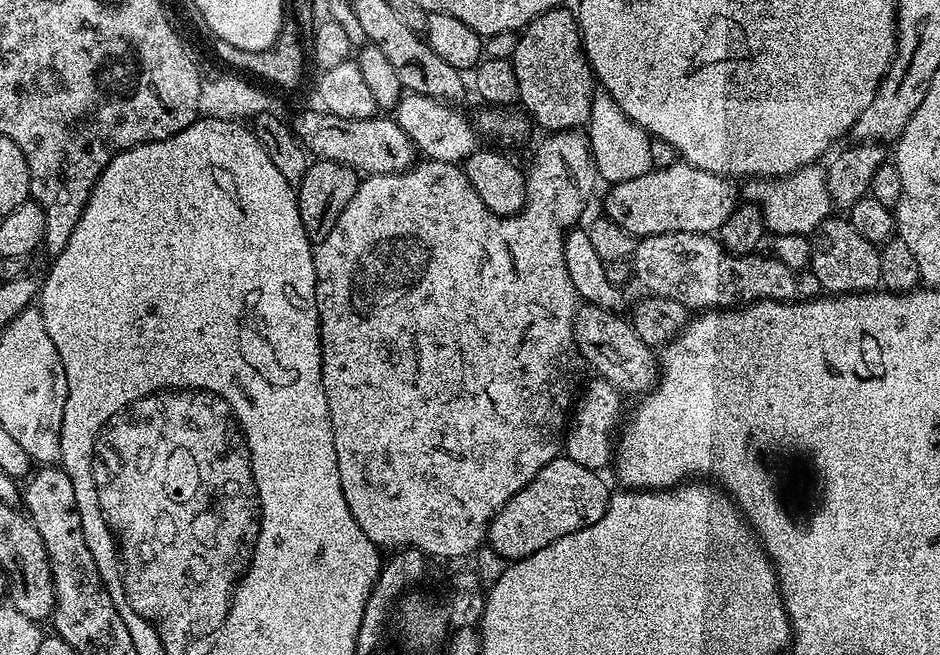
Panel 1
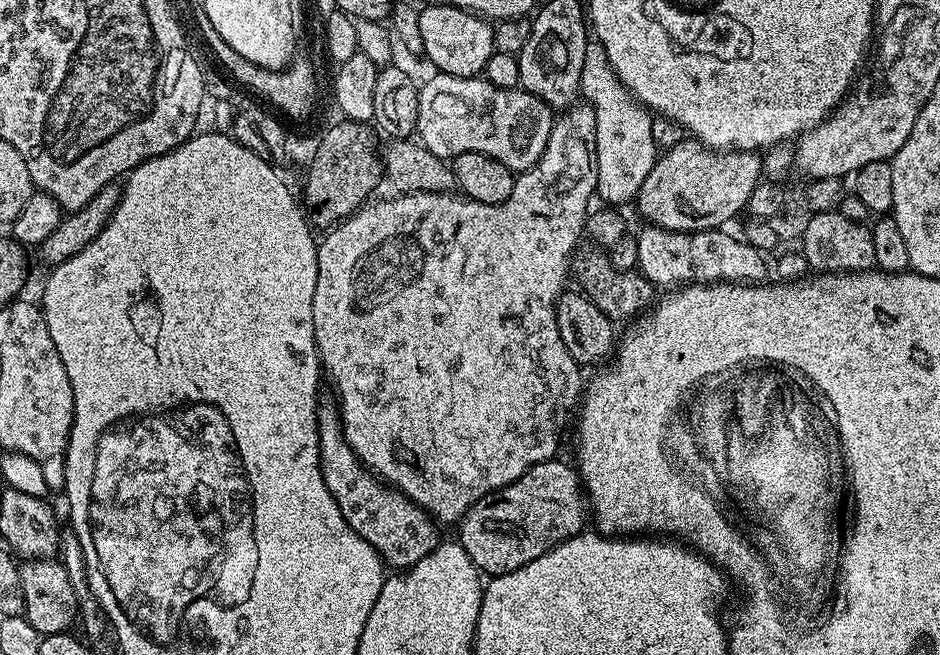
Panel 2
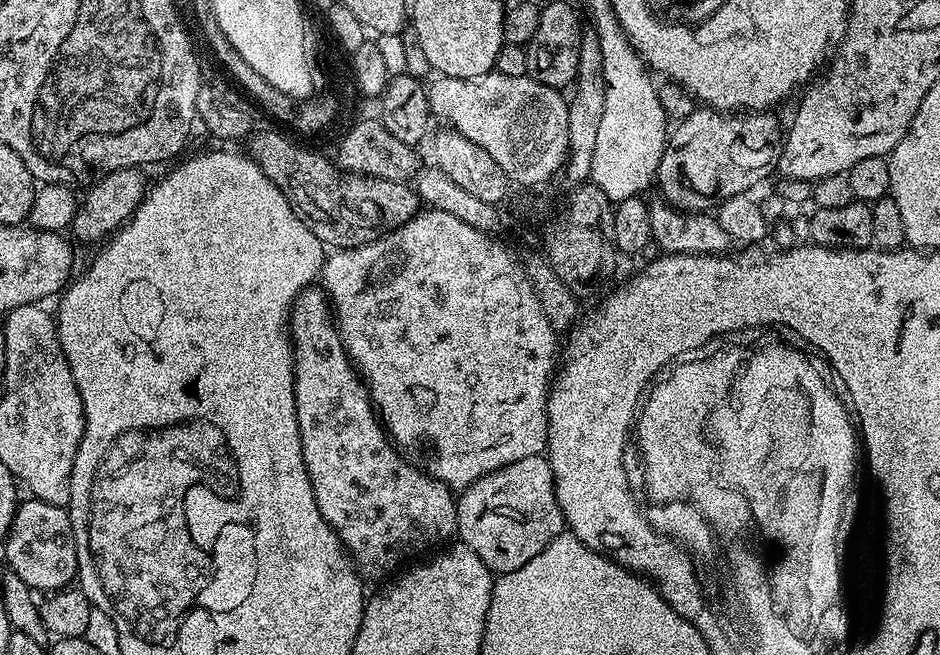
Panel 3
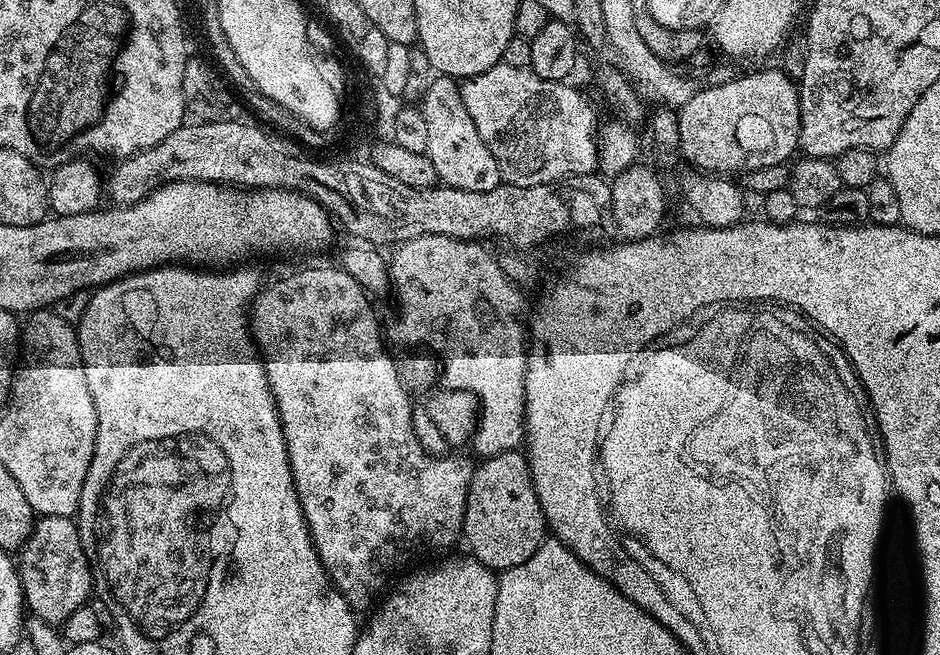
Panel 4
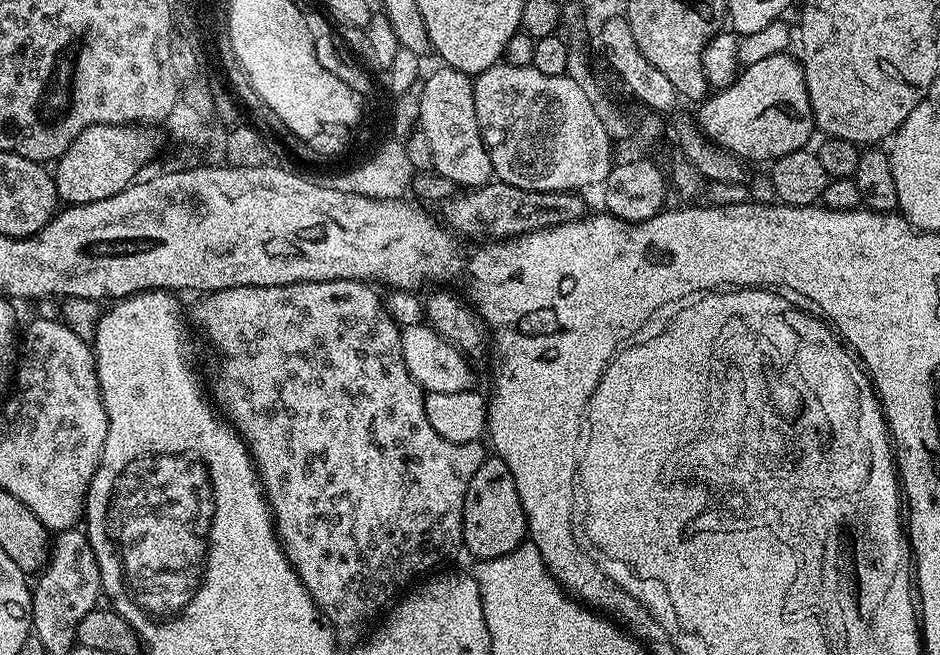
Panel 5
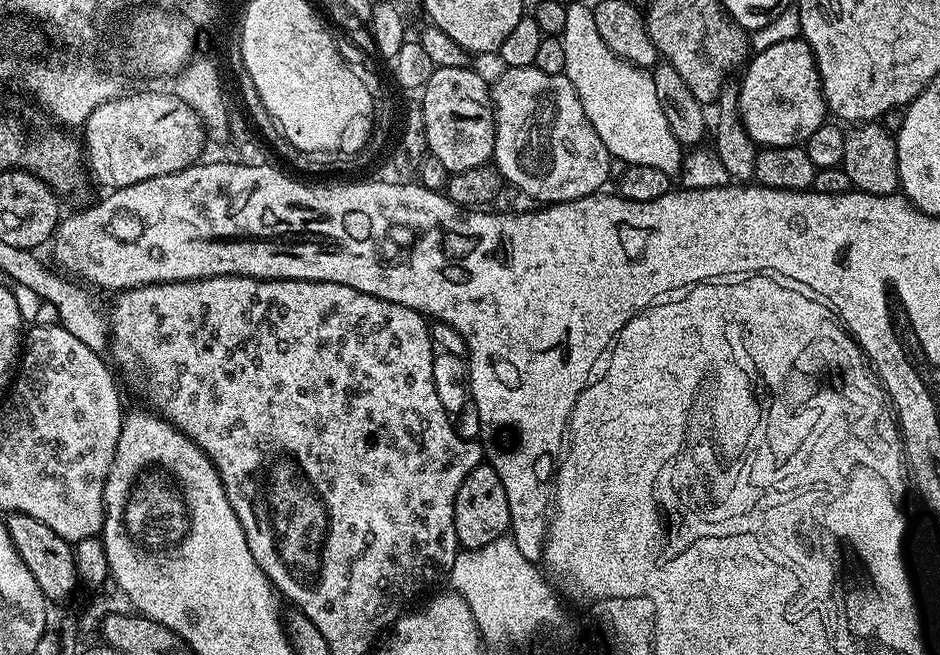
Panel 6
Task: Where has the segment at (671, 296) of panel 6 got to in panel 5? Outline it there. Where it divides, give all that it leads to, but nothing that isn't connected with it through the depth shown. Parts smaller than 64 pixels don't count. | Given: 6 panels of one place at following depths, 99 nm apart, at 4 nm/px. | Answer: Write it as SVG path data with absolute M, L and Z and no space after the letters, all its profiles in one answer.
M771 280L769 284L762 286L738 286L730 282L722 282L712 284L708 288L695 288L693 292L683 292L681 296L676 296L673 300L666 301L665 304L652 307L652 313L629 336L624 336L620 340L620 344L624 344L624 348L628 348L628 352L632 352L632 348L640 348L646 342L660 340L660 336L668 336L668 332L672 332L672 328L676 328L676 320L680 320L680 316L684 316L684 312L692 312L692 308L700 308L700 304L704 304L704 300L712 300L712 296L736 296L736 292L745 292L745 290L747 292L764 292L764 296L776 296L776 300L784 300L784 304L788 304L788 308L792 308L792 312L800 312L800 316L808 316L808 320L816 320L816 324L820 324L820 328L824 328L824 332L828 332L828 336L832 336L832 340L836 340L836 348L840 348L840 352L844 352L844 356L848 356L848 360L852 360L852 364L856 364L856 372L860 372L860 376L864 376L864 384L868 384L868 396L872 396L872 404L876 404L876 412L880 412L880 428L884 428L884 444L888 444L888 468L892 468L892 480L895 484L900 484L902 478L900 440L896 440L896 428L892 428L892 416L888 416L888 400L884 400L884 392L880 392L880 384L876 384L872 364L868 364L868 360L864 360L860 348L856 348L856 344L852 344L852 340L848 340L848 336L844 336L840 324L836 324L836 320L832 320L832 316L828 316L828 311L821 304L816 304L816 300L812 300L812 296L806 295L805 292L799 292L797 288L791 288L790 285L783 284L781 280Z

